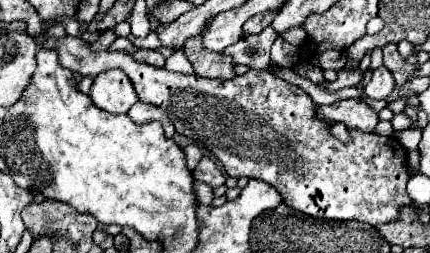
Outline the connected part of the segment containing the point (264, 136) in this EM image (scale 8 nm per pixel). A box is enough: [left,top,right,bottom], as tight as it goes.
[42,35,410,227]

